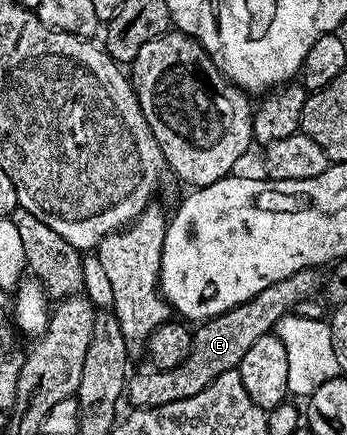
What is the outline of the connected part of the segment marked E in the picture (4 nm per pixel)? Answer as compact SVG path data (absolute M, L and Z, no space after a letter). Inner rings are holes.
M306 268L294 270L285 278L274 280L265 286L263 292L254 294L247 301L230 310L222 310L219 316L209 318L193 330L193 343L187 360L175 368L153 370L149 374L134 373L127 382L127 402L129 406L162 406L177 400L195 396L214 382L223 372L237 368L251 344L259 337L270 333L282 317L288 315L297 301L314 297L322 289L323 274L320 269Z

